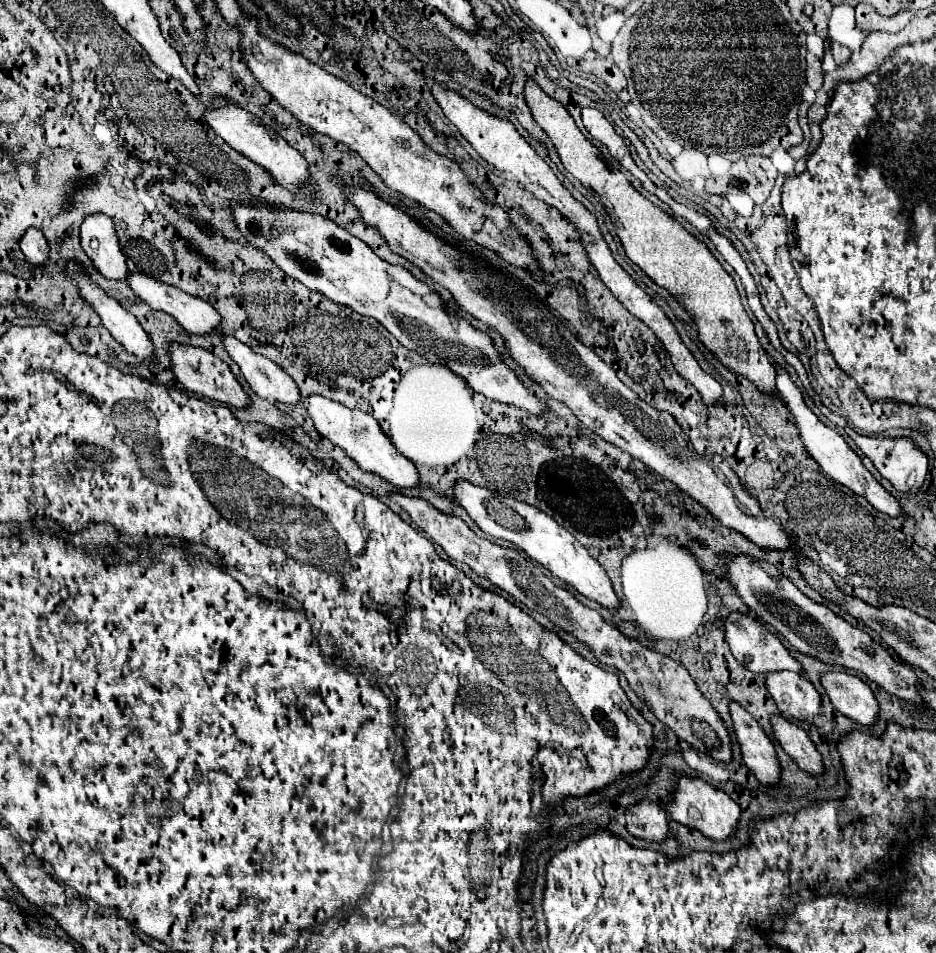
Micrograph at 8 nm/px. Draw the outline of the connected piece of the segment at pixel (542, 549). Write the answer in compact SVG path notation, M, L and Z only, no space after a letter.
M458 482L456 486L452 486L452 498L470 514L470 518L478 524L478 528L484 534L516 544L524 554L528 554L532 560L550 570L552 576L560 578L568 586L574 586L576 592L602 604L604 608L618 606L618 598L612 590L610 578L604 572L604 568L588 554L588 550L566 528L562 528L542 510L514 498L504 498L488 488L480 488L470 482Z

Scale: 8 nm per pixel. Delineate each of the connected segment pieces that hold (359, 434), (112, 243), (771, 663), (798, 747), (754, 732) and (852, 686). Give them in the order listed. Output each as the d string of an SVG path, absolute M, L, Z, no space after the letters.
M310 394L306 398L306 410L308 410L318 434L328 438L332 444L340 446L362 470L374 472L398 488L410 488L410 486L418 484L418 472L416 472L414 464L394 448L394 444L388 440L388 436L384 434L380 424L374 420L374 416L370 416L362 410L346 408L340 402L334 402L324 396L316 396L316 394Z
M96 212L84 218L80 226L80 242L102 276L122 280L128 274L126 258L118 246L114 222L106 214Z
M732 612L726 618L726 642L730 646L732 656L746 666L748 670L756 672L756 674L764 674L770 670L794 670L800 672L800 662L796 658L790 656L790 652L784 648L784 644L752 614L740 614L740 612Z
M774 714L774 718L770 720L772 724L772 732L776 736L776 740L780 742L780 746L784 748L784 752L788 756L792 756L792 760L806 772L810 774L822 774L822 760L820 754L816 752L816 746L812 744L812 740L806 736L806 732L796 726L794 722L790 722L784 716Z
M738 702L728 704L728 708L744 764L758 778L758 782L776 784L780 780L780 764L772 740Z
M822 672L820 684L830 696L832 706L858 724L874 724L878 702L866 682L848 672Z

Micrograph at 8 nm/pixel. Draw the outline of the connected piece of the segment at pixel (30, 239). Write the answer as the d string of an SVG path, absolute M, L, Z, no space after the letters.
M28 228L26 234L22 234L20 250L24 252L26 260L36 266L44 264L44 260L48 258L48 242L38 228Z

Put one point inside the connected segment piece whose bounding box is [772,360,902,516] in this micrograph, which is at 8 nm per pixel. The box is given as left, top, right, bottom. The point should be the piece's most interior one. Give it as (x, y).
(825, 445)

